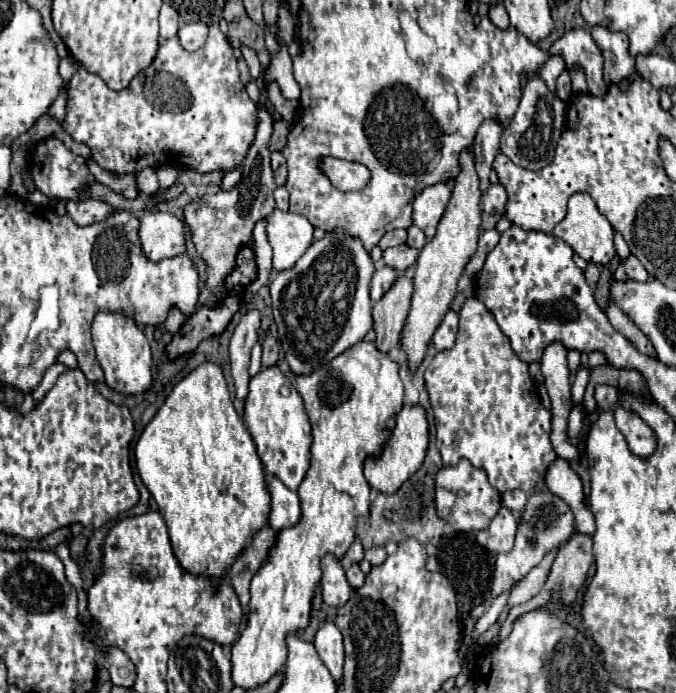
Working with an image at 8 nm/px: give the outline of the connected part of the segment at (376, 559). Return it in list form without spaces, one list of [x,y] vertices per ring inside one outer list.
[[[373,547],[369,551],[365,551],[365,559],[371,563],[371,565],[381,565],[385,559],[387,559],[387,551],[383,547]]]

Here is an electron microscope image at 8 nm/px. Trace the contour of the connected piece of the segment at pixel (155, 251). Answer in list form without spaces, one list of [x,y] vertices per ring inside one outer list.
[[[149,211],[141,217],[141,243],[151,261],[161,261],[185,253],[183,221],[171,213]]]

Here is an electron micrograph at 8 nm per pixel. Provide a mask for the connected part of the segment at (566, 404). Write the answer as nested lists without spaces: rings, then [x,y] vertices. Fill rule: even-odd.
[[[561,341],[549,343],[549,347],[543,351],[539,365],[541,365],[541,373],[545,377],[545,387],[553,401],[553,407],[551,407],[553,449],[559,457],[577,461],[579,459],[577,447],[567,441],[567,417],[573,407],[571,405],[571,373],[567,367],[567,347]]]

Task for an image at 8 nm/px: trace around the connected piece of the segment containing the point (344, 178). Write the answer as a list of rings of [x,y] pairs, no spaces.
[[[327,157],[321,161],[321,167],[339,191],[357,191],[369,183],[369,169],[361,163]]]

